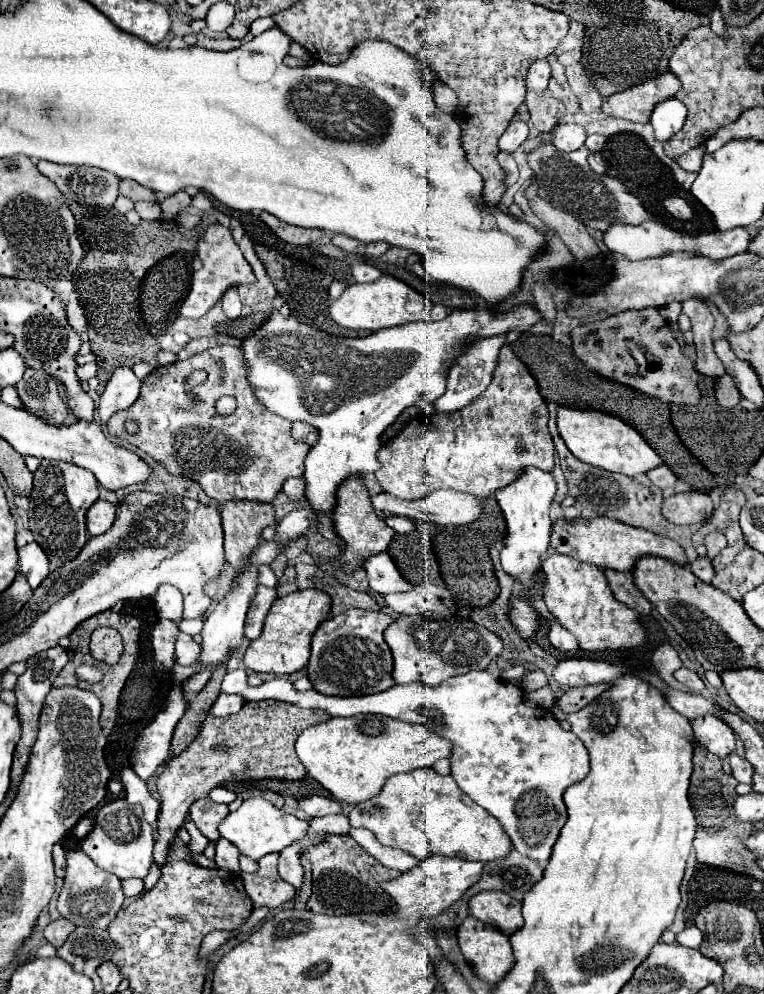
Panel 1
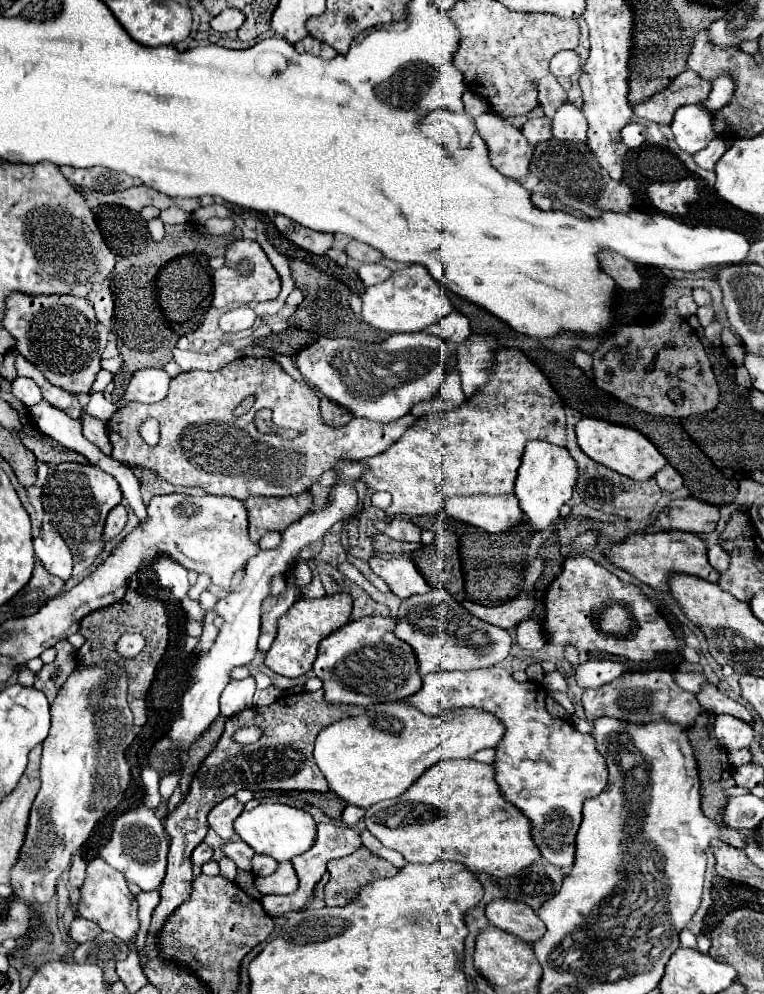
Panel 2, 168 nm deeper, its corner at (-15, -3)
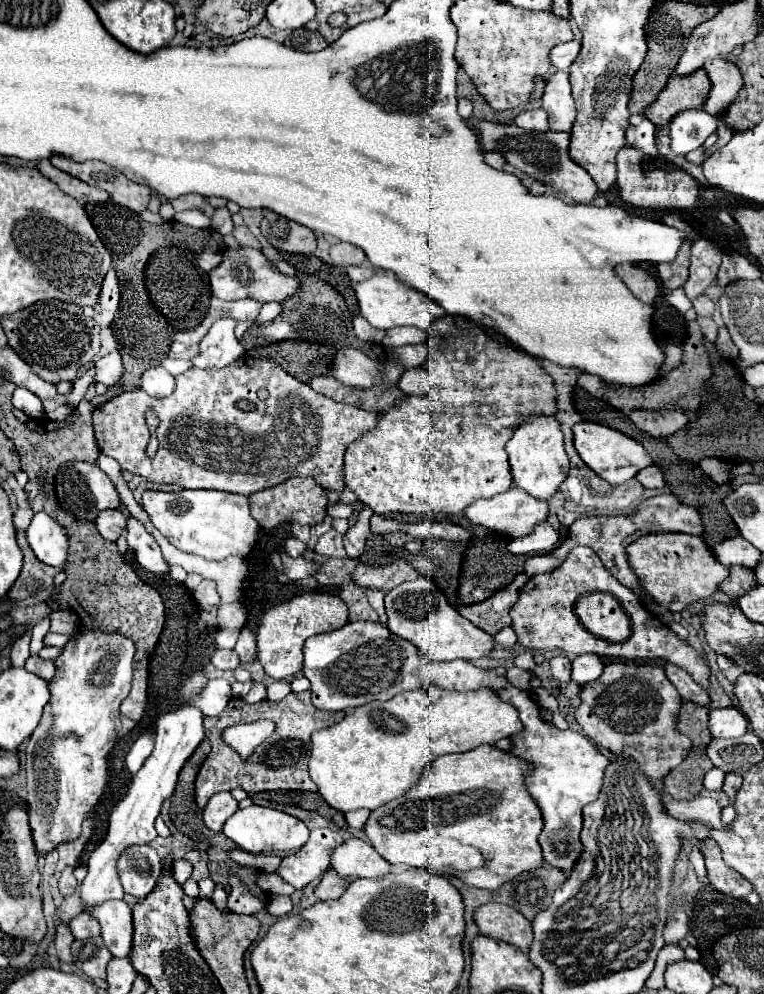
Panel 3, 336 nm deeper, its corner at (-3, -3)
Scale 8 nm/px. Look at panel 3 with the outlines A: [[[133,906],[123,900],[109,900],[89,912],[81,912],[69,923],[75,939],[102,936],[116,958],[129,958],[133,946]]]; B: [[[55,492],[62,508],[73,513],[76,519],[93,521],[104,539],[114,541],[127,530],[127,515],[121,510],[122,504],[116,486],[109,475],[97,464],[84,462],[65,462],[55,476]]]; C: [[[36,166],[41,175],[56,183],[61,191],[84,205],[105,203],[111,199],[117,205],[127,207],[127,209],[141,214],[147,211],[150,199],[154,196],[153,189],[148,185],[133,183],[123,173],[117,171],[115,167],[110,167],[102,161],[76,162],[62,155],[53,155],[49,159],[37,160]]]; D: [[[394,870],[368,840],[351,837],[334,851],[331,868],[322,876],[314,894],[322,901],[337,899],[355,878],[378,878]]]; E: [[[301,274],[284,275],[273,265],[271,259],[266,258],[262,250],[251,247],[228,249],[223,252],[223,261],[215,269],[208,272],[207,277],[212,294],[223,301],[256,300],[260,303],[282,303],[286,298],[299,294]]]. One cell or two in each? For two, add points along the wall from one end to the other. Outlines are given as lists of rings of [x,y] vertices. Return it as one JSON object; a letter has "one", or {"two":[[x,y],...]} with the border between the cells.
{"A":{"two":[[88,913],[99,923],[101,935]]},"B":{"two":[[121,507],[103,510],[95,518],[95,521]]},"C":{"two":[[49,159],[61,170],[103,190],[110,198]]},"D":{"two":[[331,868],[338,875],[354,878]]},"E":"one"}

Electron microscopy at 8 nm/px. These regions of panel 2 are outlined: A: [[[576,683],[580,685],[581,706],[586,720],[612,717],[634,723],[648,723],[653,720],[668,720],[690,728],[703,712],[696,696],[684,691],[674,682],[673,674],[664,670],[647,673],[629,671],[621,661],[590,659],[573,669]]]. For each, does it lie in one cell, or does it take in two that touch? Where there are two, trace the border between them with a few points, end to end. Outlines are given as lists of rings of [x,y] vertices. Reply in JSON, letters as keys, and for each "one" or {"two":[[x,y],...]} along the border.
{"A":{"two":[[629,671],[612,682],[581,691]]}}

